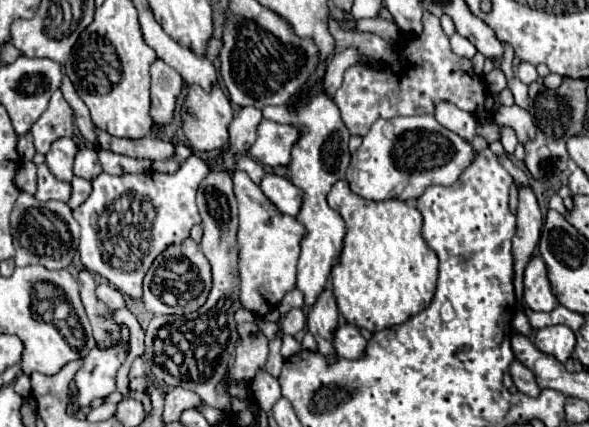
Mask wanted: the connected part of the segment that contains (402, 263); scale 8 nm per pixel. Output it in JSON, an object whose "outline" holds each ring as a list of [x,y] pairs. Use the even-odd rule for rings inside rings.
{"outline":[[[338,180],[330,194],[328,204],[340,212],[342,220],[346,222],[346,238],[344,248],[340,254],[338,264],[332,270],[332,292],[338,304],[340,314],[346,318],[348,324],[354,324],[358,328],[366,328],[370,332],[386,330],[392,326],[398,326],[400,322],[406,322],[420,310],[428,308],[432,302],[434,290],[436,290],[436,278],[438,278],[438,258],[436,254],[426,246],[422,238],[422,216],[420,212],[402,200],[384,200],[384,202],[372,202],[362,196],[356,196],[346,180]]]}

